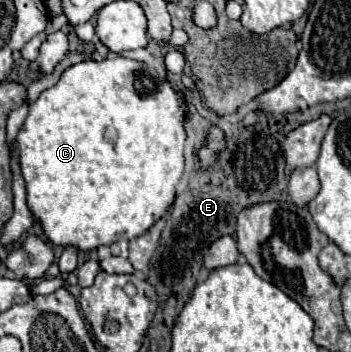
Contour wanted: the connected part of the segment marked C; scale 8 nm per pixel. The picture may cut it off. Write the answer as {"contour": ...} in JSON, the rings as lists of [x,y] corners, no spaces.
{"contour":[[[108,57],[104,61],[84,61],[78,65],[68,67],[60,81],[42,91],[40,97],[30,105],[30,113],[18,133],[18,155],[20,155],[20,167],[22,167],[22,177],[26,181],[26,203],[32,213],[32,217],[40,223],[44,235],[50,239],[52,245],[56,247],[76,247],[78,251],[92,251],[100,245],[112,245],[122,239],[134,239],[148,231],[170,207],[174,201],[174,189],[178,181],[182,179],[184,173],[184,117],[186,117],[186,107],[180,95],[174,91],[172,83],[160,79],[156,69],[148,67],[146,63],[126,59],[126,57]]]}

